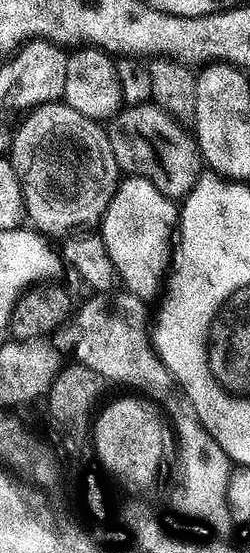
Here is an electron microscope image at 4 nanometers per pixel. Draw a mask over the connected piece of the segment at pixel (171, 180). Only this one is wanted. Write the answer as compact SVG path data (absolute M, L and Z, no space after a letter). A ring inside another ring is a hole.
M151 102L125 106L112 117L107 129L121 173L146 178L162 194L173 198L187 196L195 186L202 171L200 147L196 145L195 135L166 110Z

